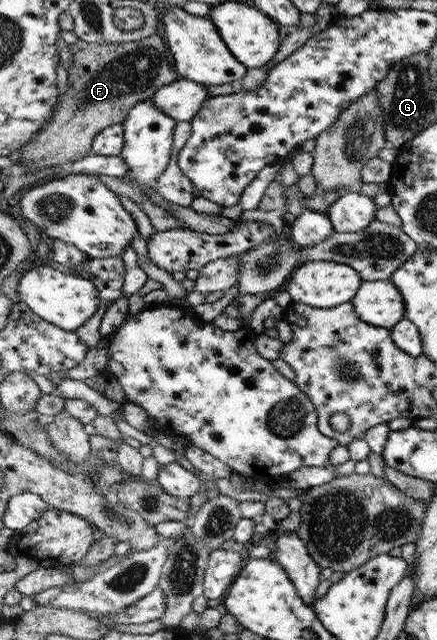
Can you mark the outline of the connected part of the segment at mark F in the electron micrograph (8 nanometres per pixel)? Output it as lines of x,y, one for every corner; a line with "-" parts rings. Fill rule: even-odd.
156,33
127,43
92,44
79,40
70,48
70,84
65,95
60,95
57,105
53,106
56,115
19,153
29,171
83,159
101,132
110,126
124,124
133,107
179,79
165,55
165,41

